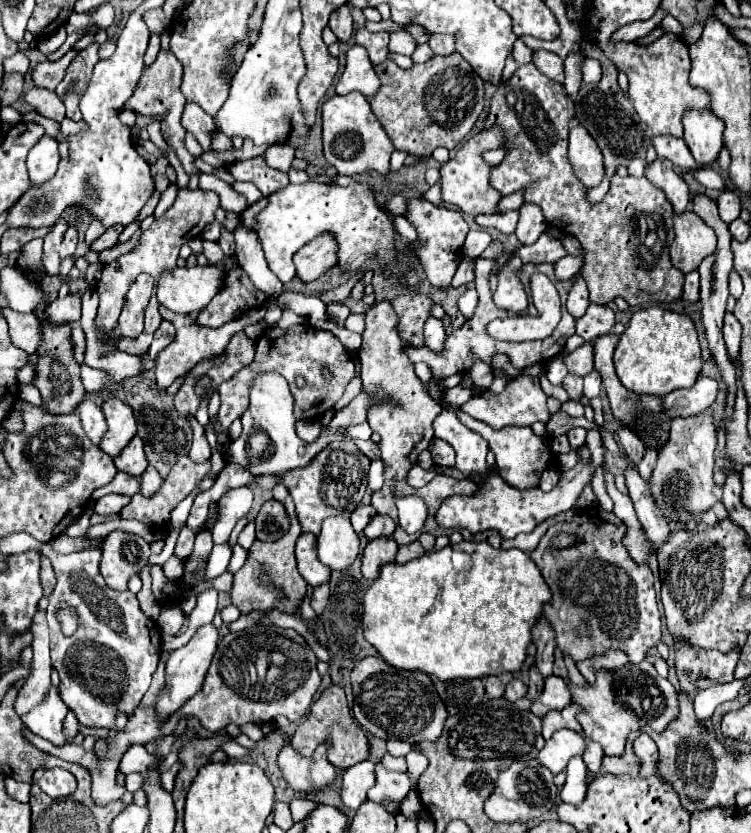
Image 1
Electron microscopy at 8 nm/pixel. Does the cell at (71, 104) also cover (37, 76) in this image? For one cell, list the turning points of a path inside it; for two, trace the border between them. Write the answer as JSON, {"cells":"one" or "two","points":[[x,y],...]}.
{"cells":"two","points":[[54,90],[64,80],[70,61],[73,60],[73,58],[75,58],[75,56],[78,54],[78,51]]}

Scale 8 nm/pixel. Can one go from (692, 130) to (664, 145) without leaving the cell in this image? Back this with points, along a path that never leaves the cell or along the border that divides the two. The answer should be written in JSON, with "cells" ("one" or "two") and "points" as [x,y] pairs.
{"cells":"two","points":[[683,137],[695,162],[702,167]]}

